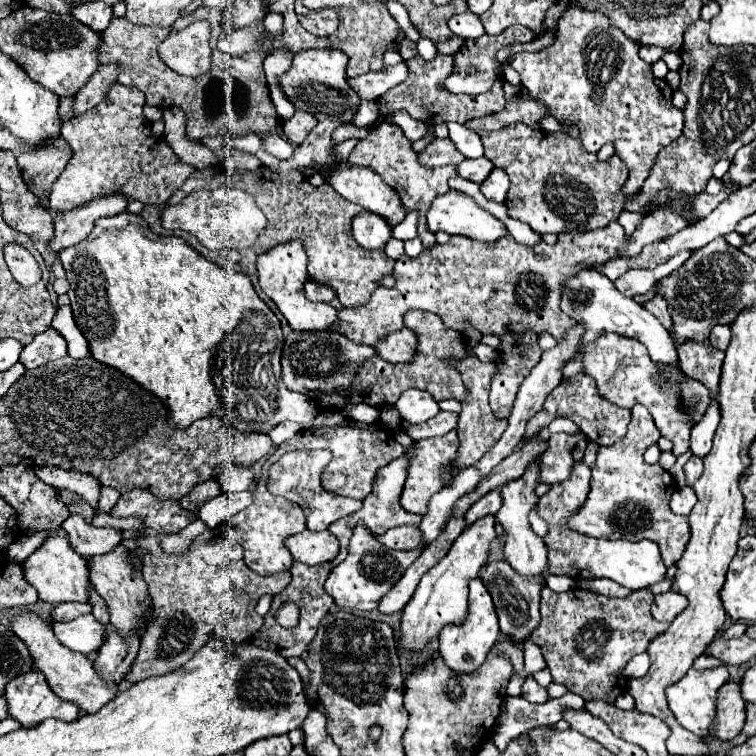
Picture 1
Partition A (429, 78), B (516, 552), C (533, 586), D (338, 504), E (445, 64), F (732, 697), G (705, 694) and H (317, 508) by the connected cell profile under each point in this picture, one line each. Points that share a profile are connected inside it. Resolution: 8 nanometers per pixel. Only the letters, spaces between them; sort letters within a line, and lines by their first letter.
A E
B
C
D H
F
G

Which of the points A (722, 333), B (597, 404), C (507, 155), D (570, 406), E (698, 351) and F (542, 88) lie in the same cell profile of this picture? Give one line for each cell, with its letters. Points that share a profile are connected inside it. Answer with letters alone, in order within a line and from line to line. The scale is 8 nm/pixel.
A
B D
C
E
F

